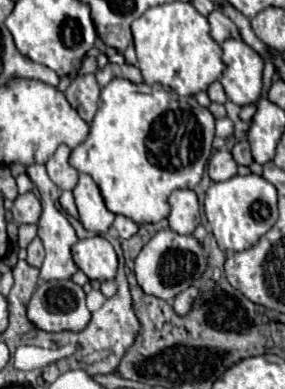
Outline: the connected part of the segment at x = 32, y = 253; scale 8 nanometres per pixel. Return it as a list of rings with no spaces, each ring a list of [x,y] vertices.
[[[36,236],[36,238],[30,242],[30,246],[28,246],[28,258],[26,258],[26,262],[28,262],[30,266],[40,268],[40,266],[42,266],[42,260],[44,260],[44,246],[42,246],[40,238]]]

